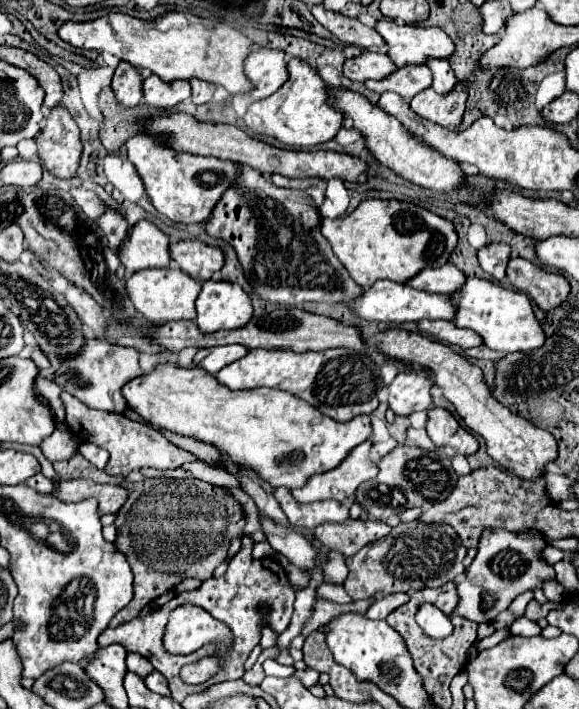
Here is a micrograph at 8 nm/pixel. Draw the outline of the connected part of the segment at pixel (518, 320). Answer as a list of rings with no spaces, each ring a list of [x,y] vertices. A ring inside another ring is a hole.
[[[467,277],[463,287],[449,295],[451,305],[455,307],[453,323],[457,327],[473,329],[483,337],[483,343],[495,351],[531,351],[543,345],[545,335],[541,333],[541,325],[533,315],[531,301],[527,295],[519,291],[509,291],[499,283]]]

